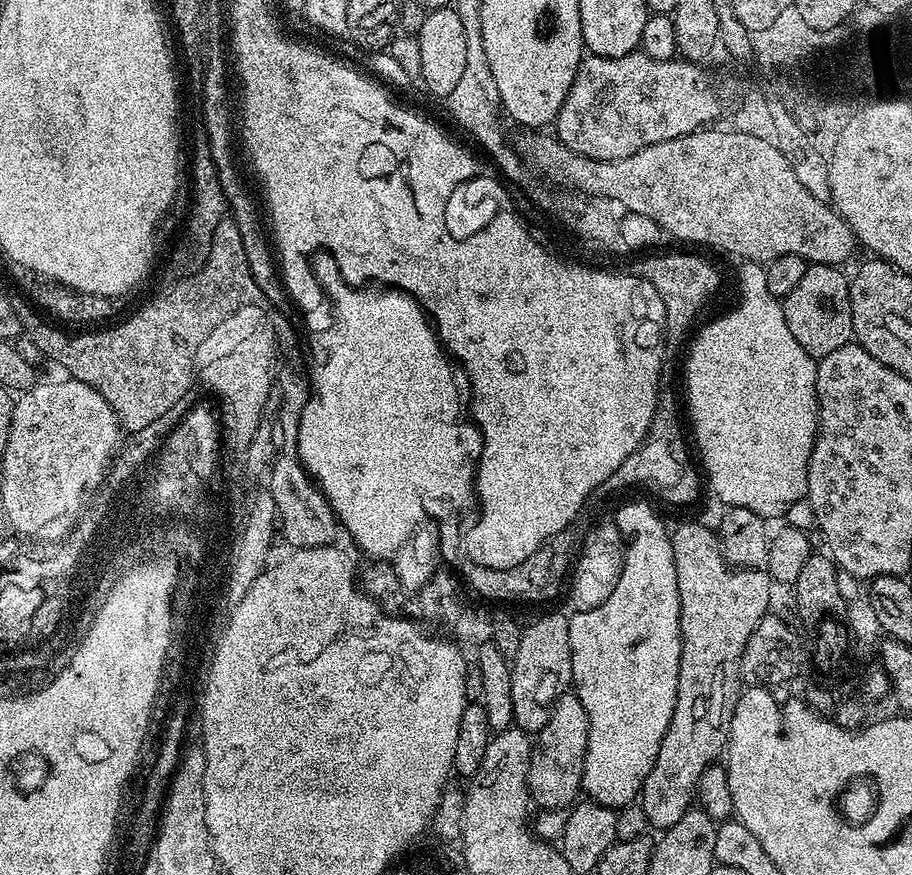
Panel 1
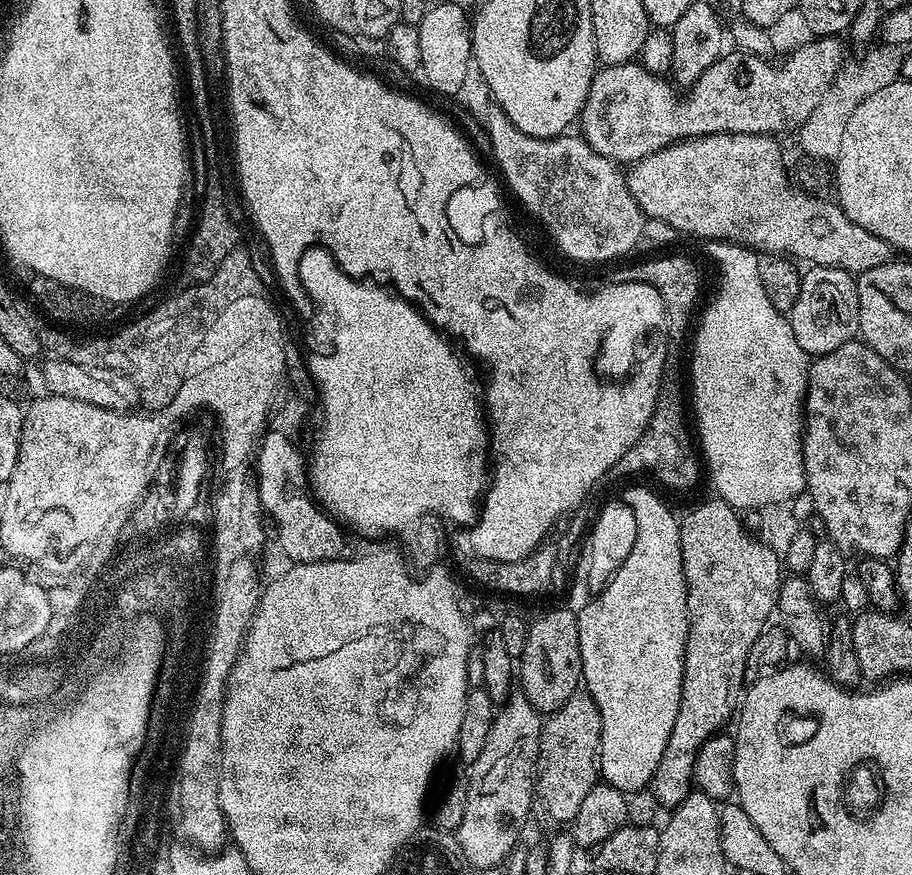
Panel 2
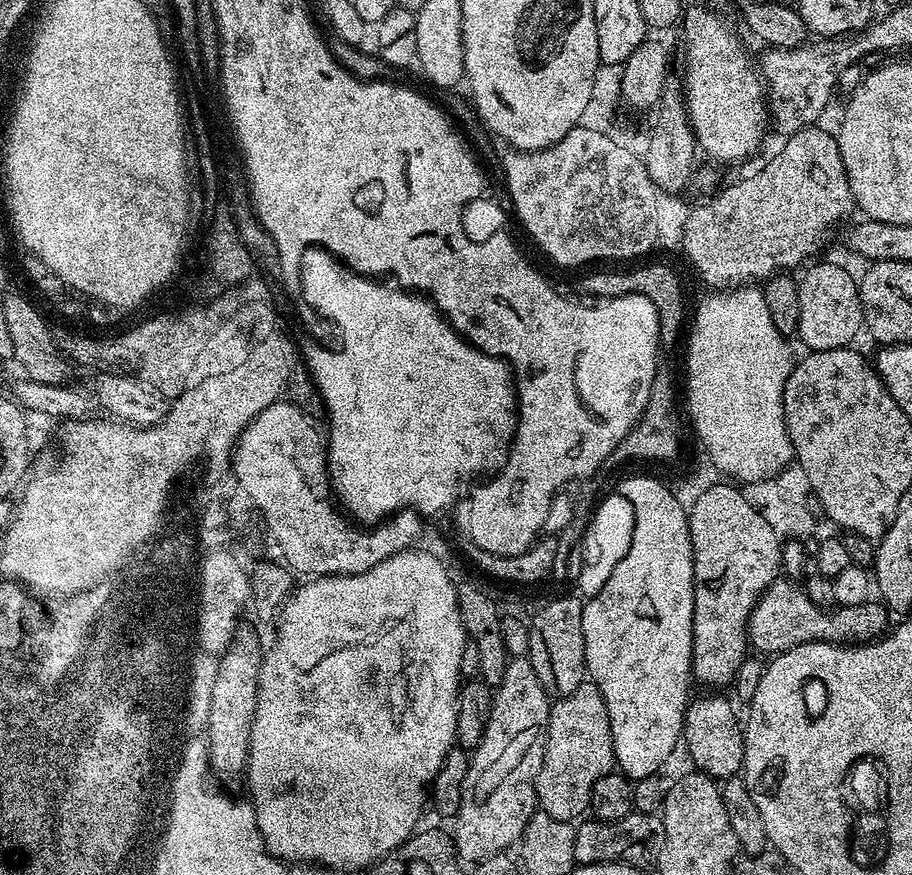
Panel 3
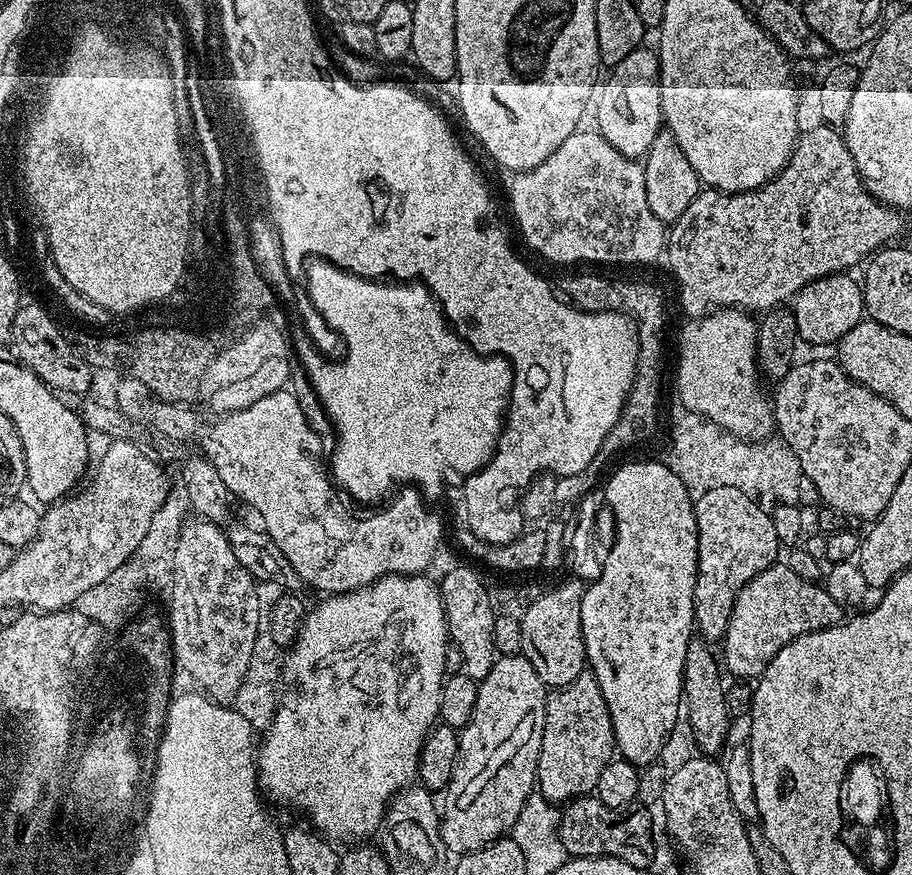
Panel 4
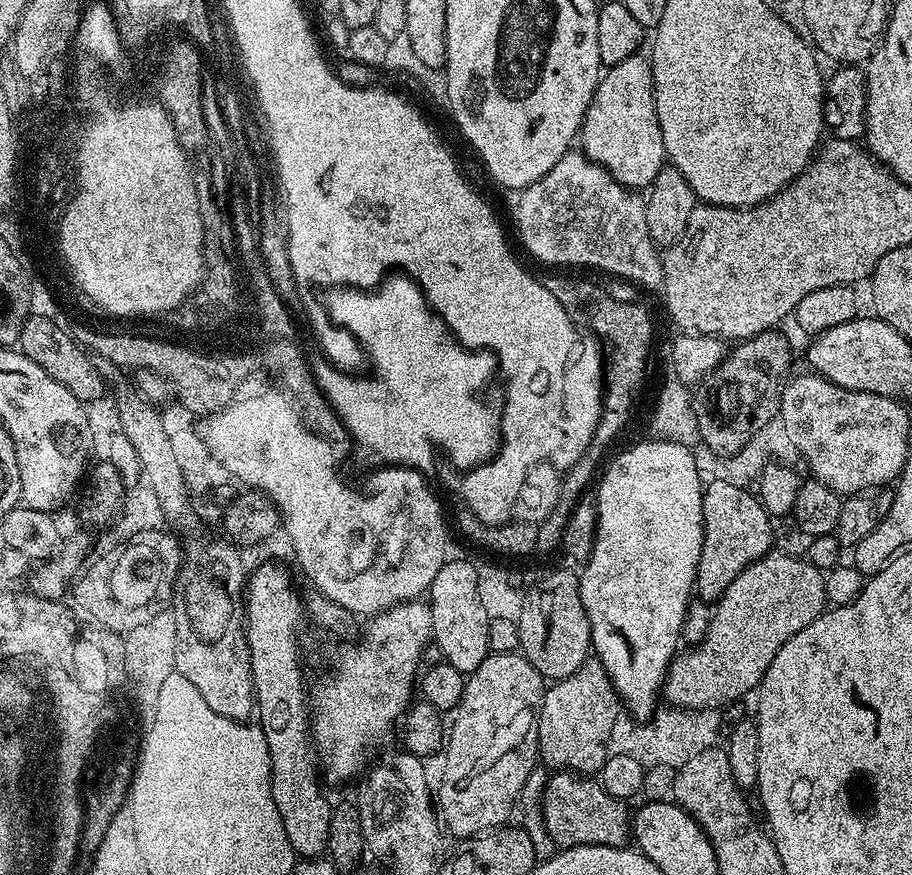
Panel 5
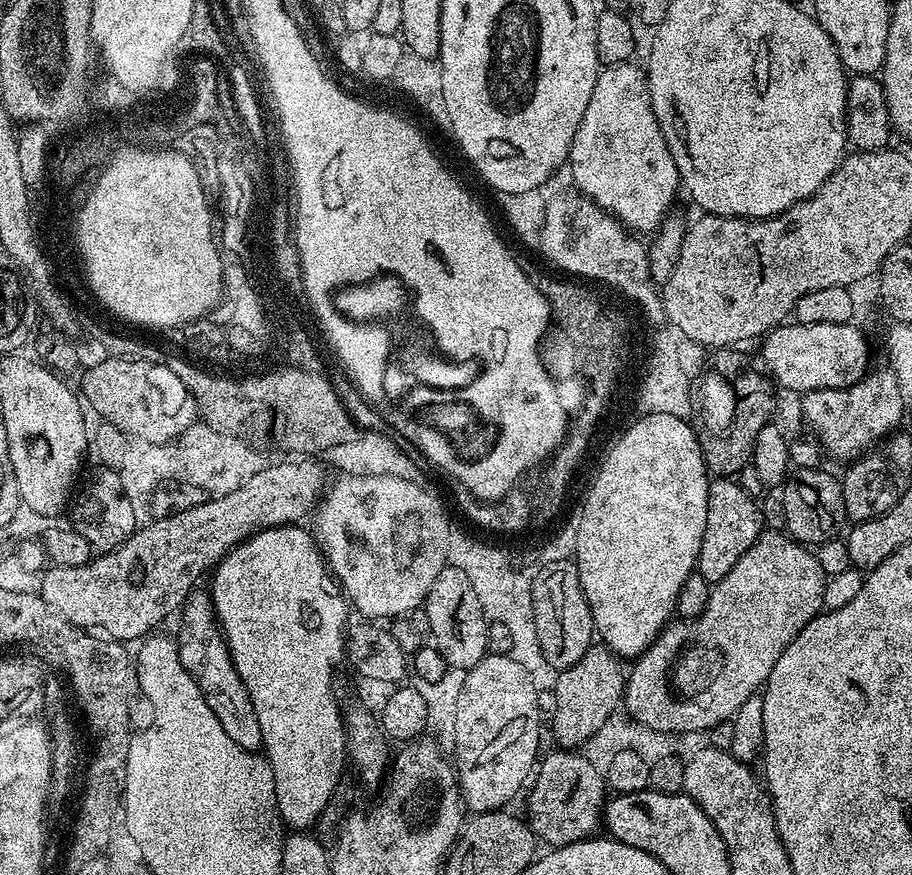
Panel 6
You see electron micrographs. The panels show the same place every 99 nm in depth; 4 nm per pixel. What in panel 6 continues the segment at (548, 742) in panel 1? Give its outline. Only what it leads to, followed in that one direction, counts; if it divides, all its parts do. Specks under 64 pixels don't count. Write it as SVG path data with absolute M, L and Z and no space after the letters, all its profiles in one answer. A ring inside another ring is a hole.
M596 642L586 650L586 654L582 654L582 658L578 658L578 662L574 662L574 666L563 669L557 675L554 687L556 709L552 712L552 732L556 735L556 740L560 743L557 745L561 749L572 750L577 746L587 744L588 739L608 721L608 717L621 707L626 683L626 668L623 668L620 664L623 664L621 657L617 656L609 648L605 648L603 643Z

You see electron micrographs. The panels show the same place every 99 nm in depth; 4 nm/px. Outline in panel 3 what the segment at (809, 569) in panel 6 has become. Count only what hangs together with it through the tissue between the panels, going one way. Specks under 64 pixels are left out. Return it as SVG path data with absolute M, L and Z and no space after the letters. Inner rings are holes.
M777 578L764 593L754 606L754 610L748 619L748 643L753 649L767 654L779 654L790 650L794 646L803 644L866 644L869 640L879 640L885 632L889 631L888 616L890 612L883 603L875 599L868 600L862 606L831 606L823 608L820 604L815 604L808 597L809 593L795 579Z

